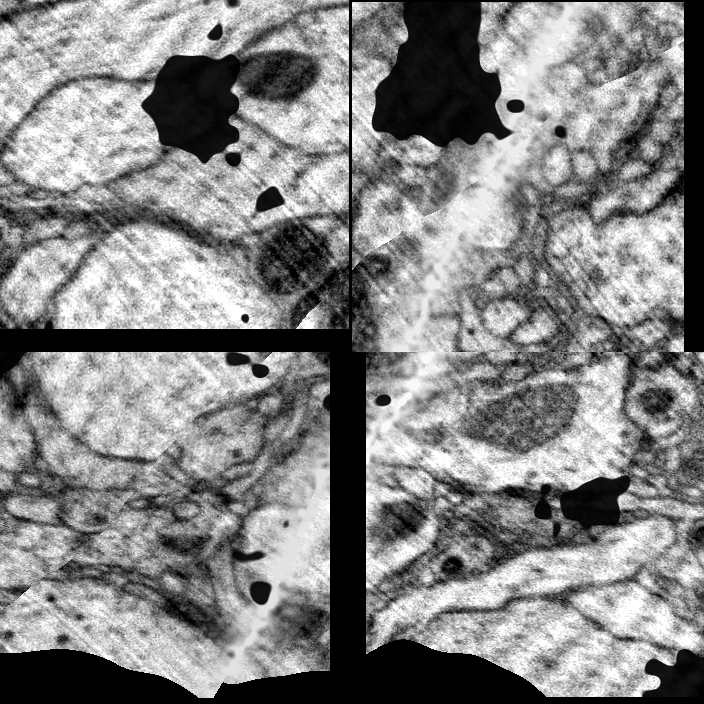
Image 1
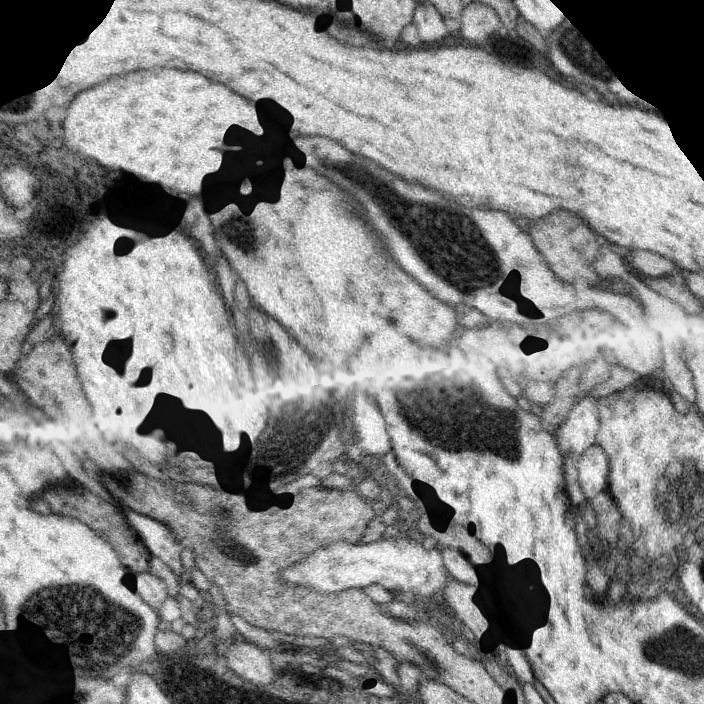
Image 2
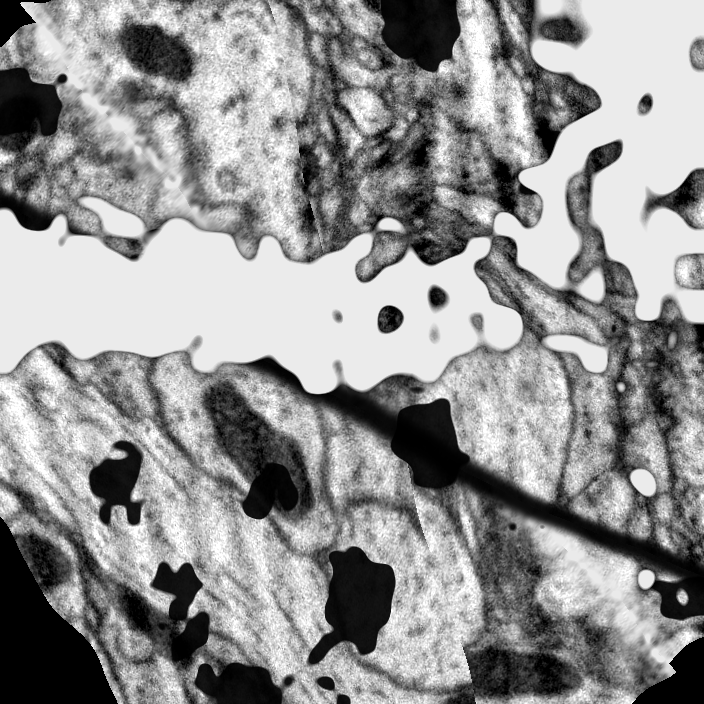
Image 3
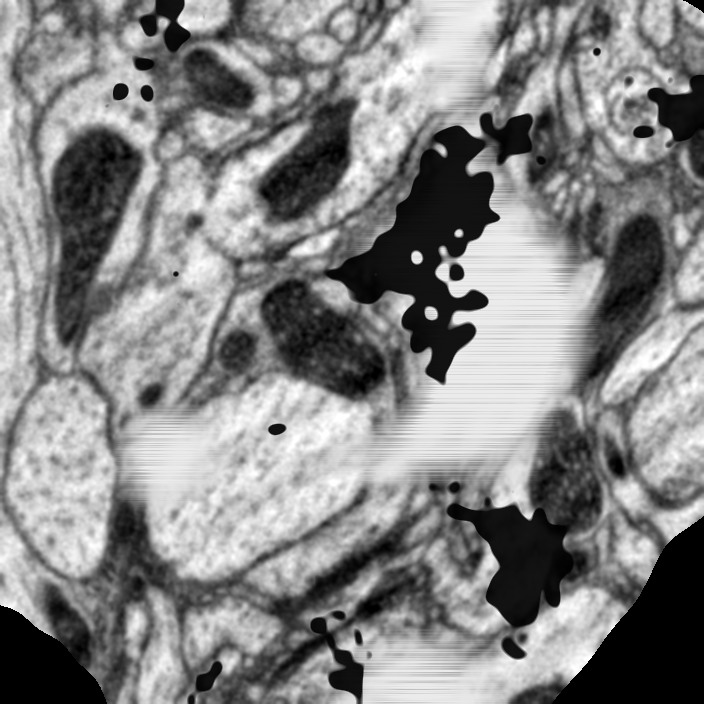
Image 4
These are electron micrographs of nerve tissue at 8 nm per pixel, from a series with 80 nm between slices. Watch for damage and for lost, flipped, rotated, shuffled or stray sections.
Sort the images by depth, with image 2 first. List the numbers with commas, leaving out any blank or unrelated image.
2, 4, 3, 1

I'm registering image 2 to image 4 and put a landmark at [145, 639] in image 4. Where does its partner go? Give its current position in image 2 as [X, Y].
[10, 188]

